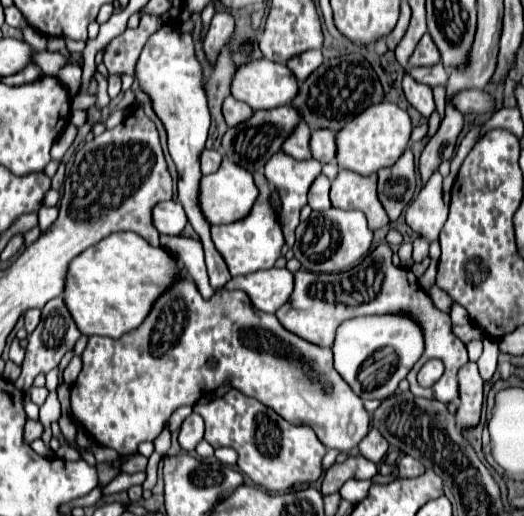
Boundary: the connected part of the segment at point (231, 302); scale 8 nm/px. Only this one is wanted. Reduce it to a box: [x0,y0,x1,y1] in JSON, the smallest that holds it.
[70,271,370,455]

